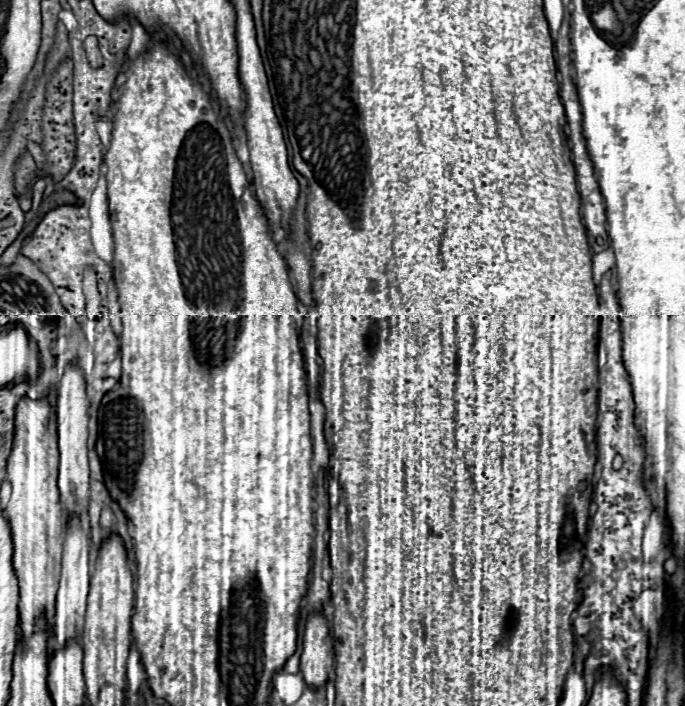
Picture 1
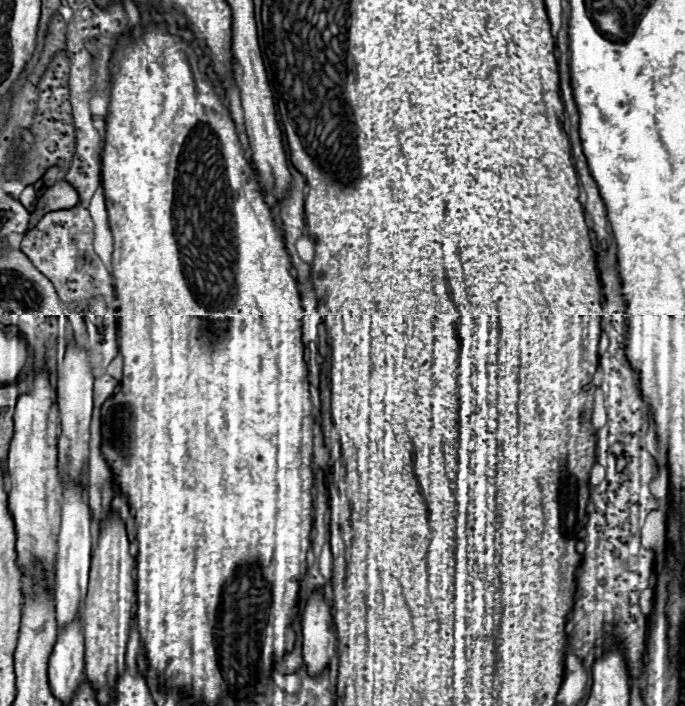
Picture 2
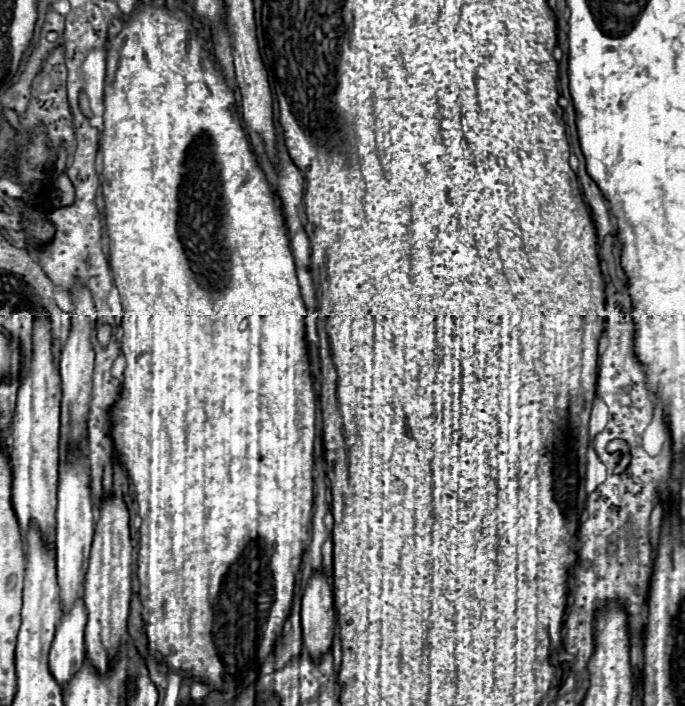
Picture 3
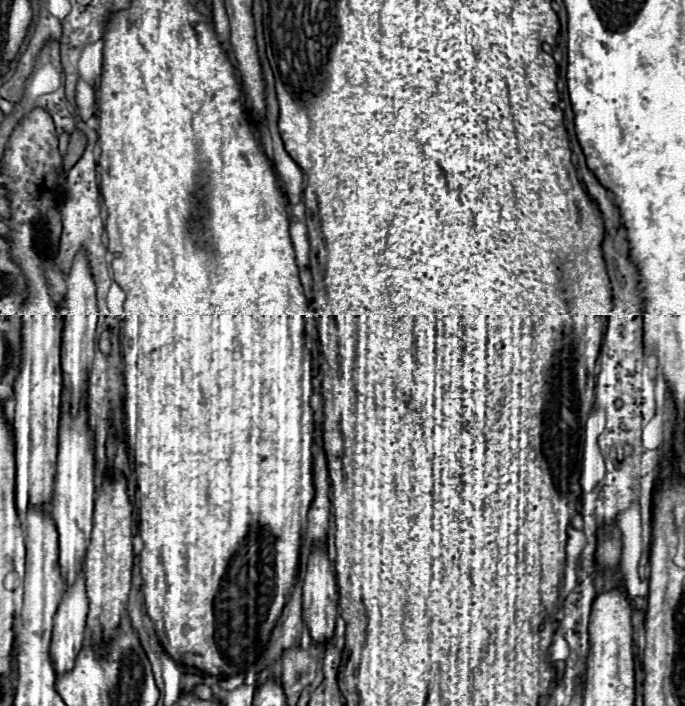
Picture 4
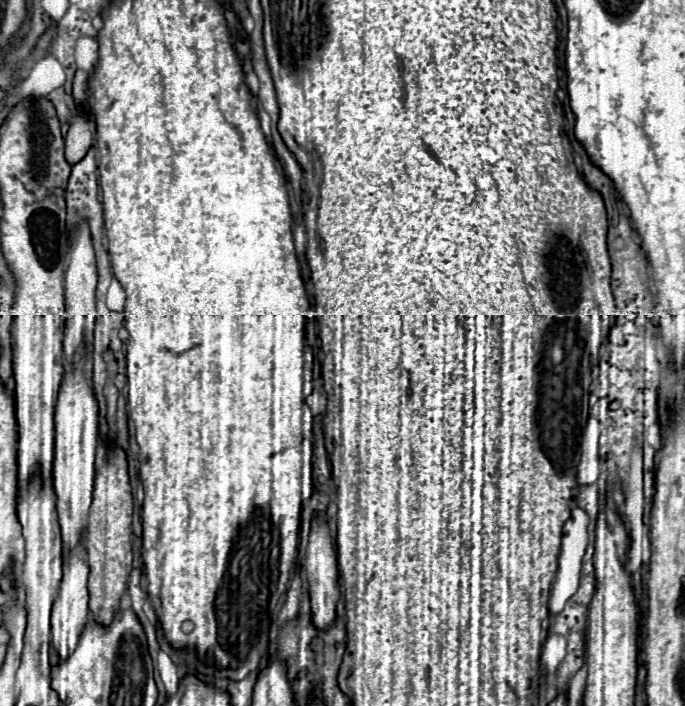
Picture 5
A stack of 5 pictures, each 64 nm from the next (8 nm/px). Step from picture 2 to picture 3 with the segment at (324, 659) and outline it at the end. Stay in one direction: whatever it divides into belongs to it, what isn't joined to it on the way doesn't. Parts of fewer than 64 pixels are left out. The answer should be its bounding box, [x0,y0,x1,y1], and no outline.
[302,572,336,662]

